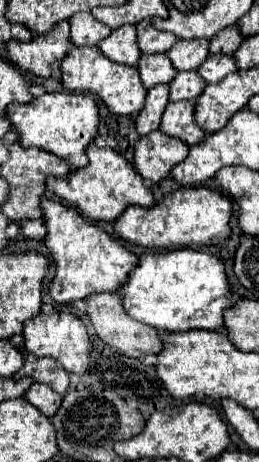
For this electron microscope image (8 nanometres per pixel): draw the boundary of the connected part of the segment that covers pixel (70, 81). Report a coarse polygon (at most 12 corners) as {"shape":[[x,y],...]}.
{"shape":[[72,47],[62,83],[94,93],[116,115],[138,113],[138,67],[98,47]]}

